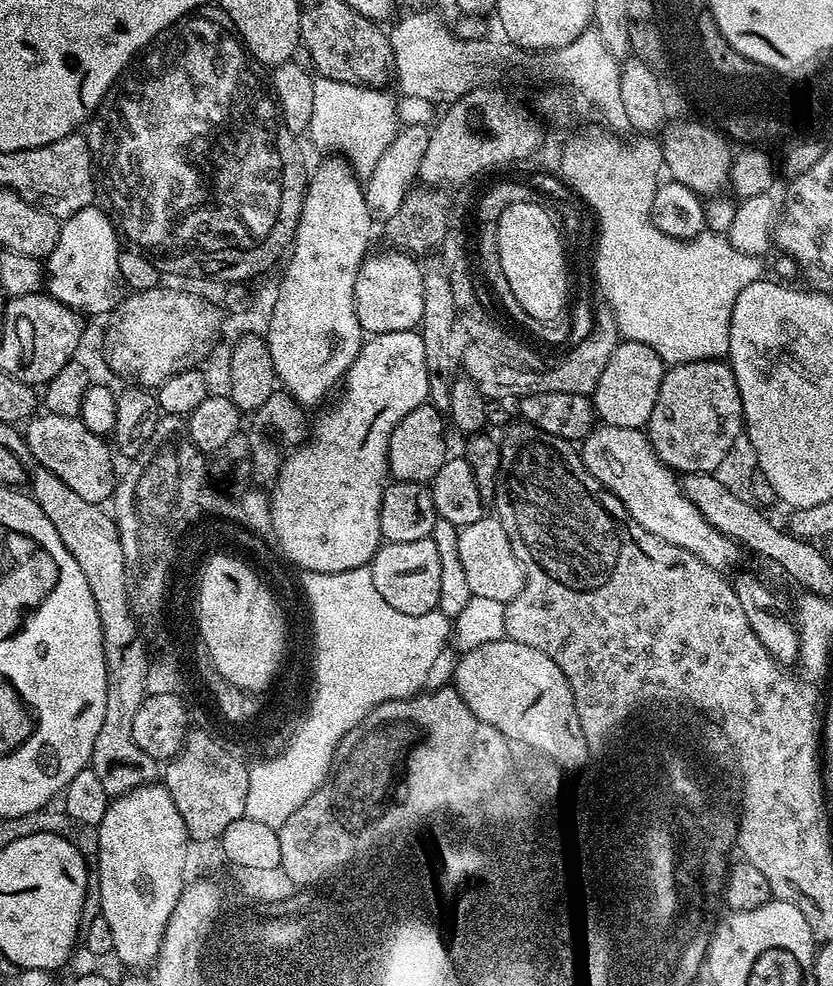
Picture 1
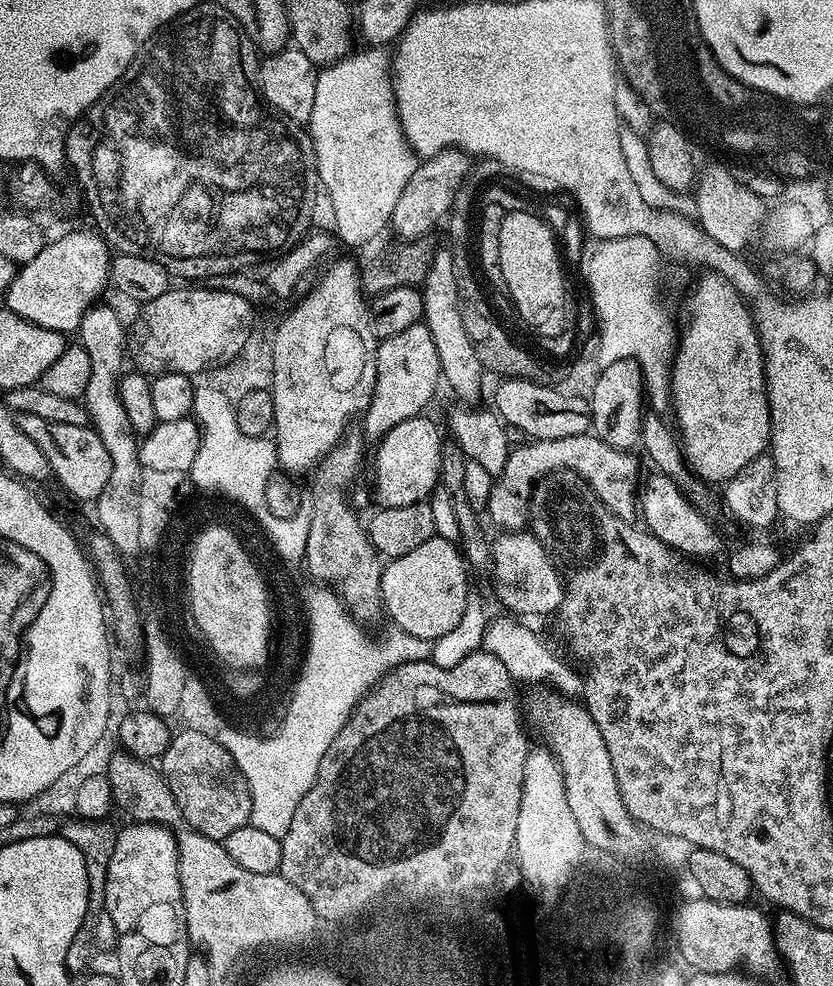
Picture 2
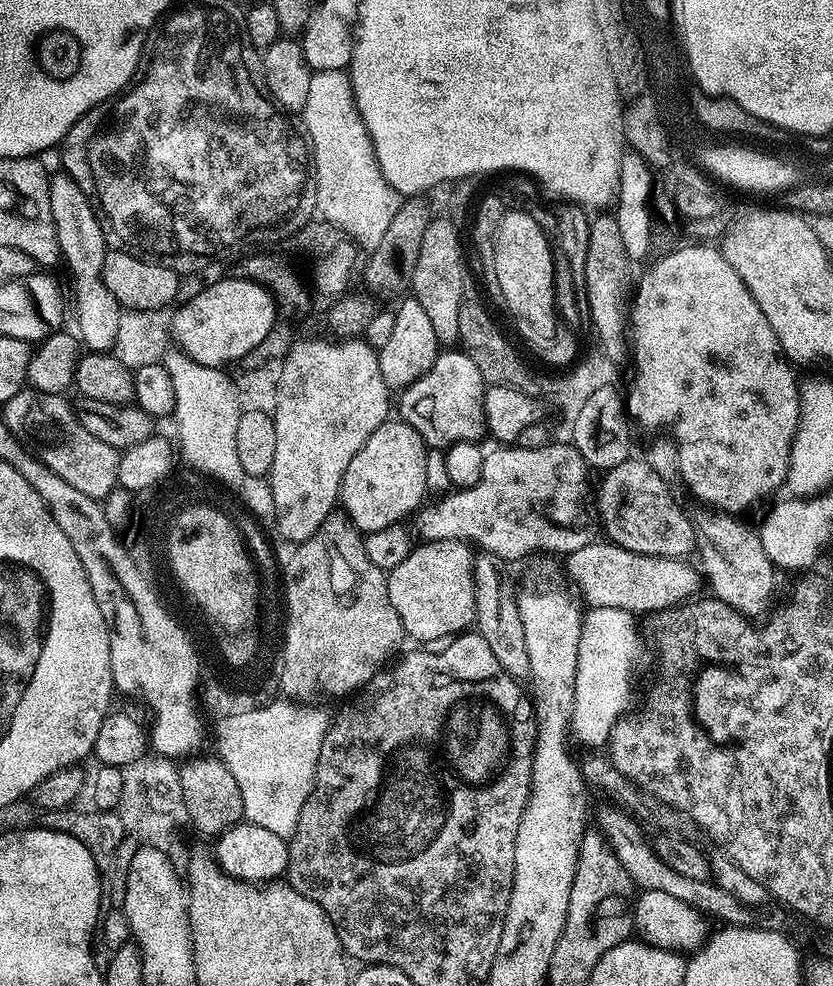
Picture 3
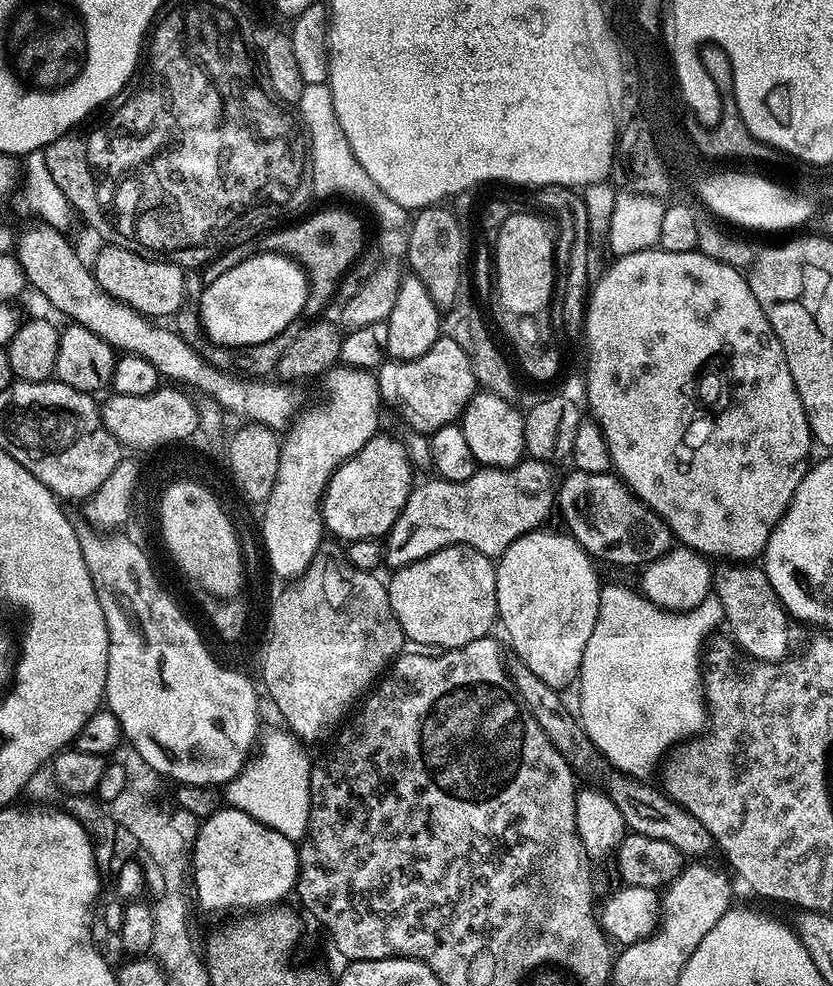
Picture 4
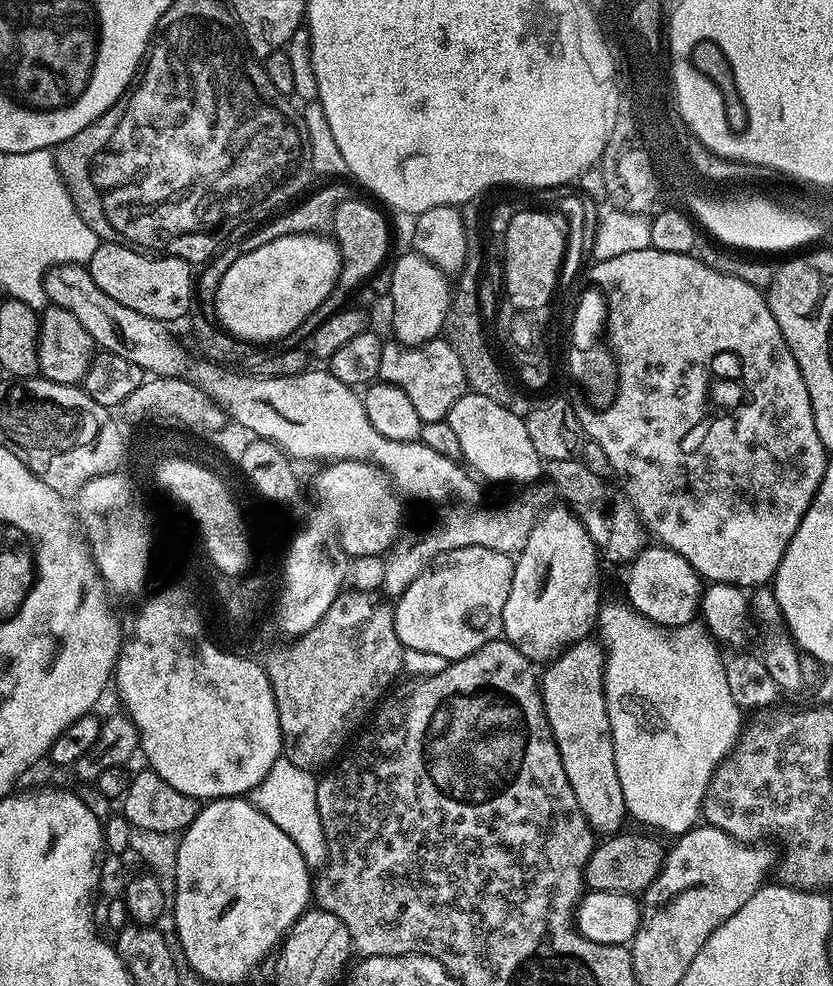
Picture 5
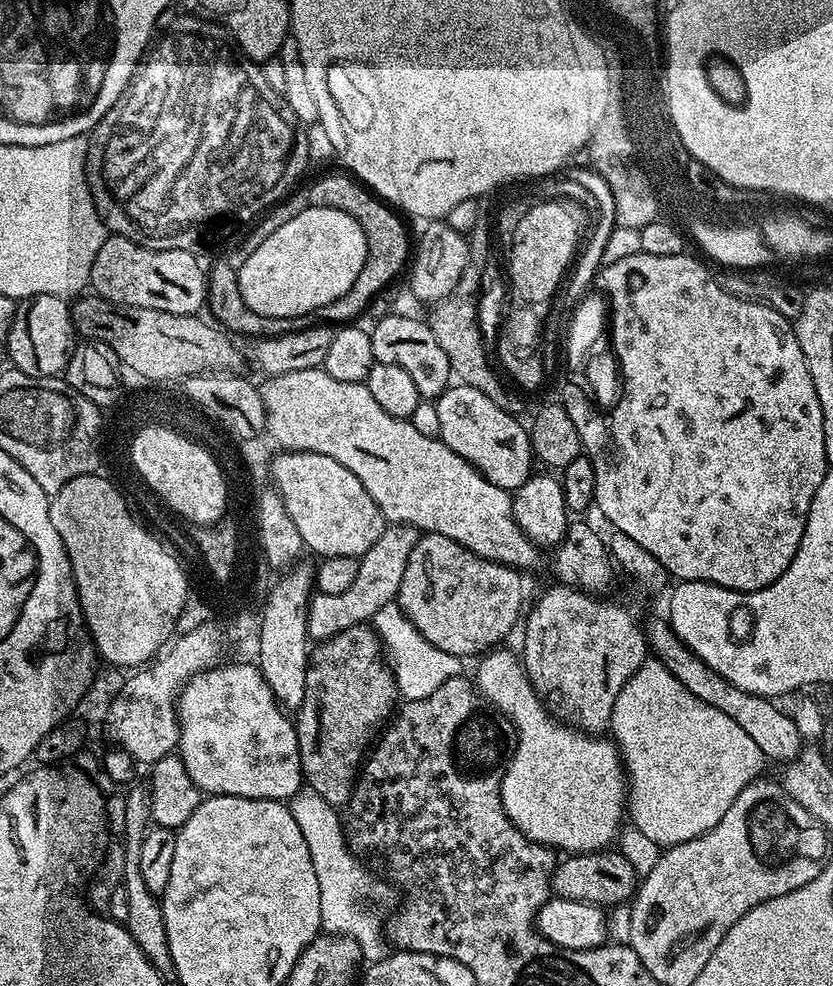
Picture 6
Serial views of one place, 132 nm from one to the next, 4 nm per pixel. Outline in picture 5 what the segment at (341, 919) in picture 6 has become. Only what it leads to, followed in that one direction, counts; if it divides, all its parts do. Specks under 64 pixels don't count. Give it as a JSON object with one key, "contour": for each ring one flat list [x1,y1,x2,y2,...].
{"contour":[[281,758,270,770,270,774,266,774,266,778,254,789,256,807,266,813,295,842,309,866,319,865,328,851,324,841,322,818,318,814,316,781,317,777,309,769,300,768,293,760]]}

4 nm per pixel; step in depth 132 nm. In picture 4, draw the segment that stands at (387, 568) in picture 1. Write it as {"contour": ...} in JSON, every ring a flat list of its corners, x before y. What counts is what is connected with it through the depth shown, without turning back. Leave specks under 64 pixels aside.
{"contour":[[452,544,449,548,443,548,438,550,434,554,430,554,426,558,421,560,416,560,412,564,408,564,405,568,397,568,391,573,392,580,387,581,388,586,388,597,390,598,390,606,394,610,394,614,398,618,398,622,402,626,405,637,409,641,412,640,413,645,424,646,420,644,429,644,429,649,432,650,447,650,449,648,461,648,466,646,470,642,474,642,478,638,489,635,493,630,492,623,495,625,497,623,498,617,496,614,496,565,494,563,493,557,484,556,478,550,473,548,467,548,465,544]]}

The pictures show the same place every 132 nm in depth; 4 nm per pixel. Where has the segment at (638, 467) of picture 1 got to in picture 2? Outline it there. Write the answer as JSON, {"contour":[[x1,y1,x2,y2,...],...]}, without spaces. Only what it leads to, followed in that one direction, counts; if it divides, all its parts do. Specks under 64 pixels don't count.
{"contour":[[583,432,574,438,557,440,532,440,521,447,513,447,502,474,495,477,492,493,486,505,486,513,500,530,521,531,529,523,530,503,528,498,532,487,543,476,560,472,565,468,573,477,587,484,596,499,605,504,613,514,622,520,631,521,638,512,638,480,636,484,636,460,631,451,615,448,602,442,594,434]]}

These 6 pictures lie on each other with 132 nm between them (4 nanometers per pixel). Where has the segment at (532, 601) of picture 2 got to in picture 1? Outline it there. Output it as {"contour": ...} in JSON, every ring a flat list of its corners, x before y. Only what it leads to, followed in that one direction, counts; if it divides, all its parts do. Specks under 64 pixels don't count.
{"contour":[[485,514,478,522,470,522,470,526,459,529,457,538,459,561,473,596,509,604,522,590,524,571,510,546,510,538,506,538,502,522,495,515]]}

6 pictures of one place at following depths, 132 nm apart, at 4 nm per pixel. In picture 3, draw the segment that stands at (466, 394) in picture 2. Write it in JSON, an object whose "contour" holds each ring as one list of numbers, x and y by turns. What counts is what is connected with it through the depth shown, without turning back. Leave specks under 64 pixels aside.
{"contour":[[443,218,429,219,426,234,422,234,422,250,418,250,418,258,411,265,411,295,418,302,418,306,426,310,437,345,440,346,455,345,460,339,456,313,466,303,465,288,460,278,463,272,460,271,459,249,456,248,456,240,460,236,461,229,452,221]]}

